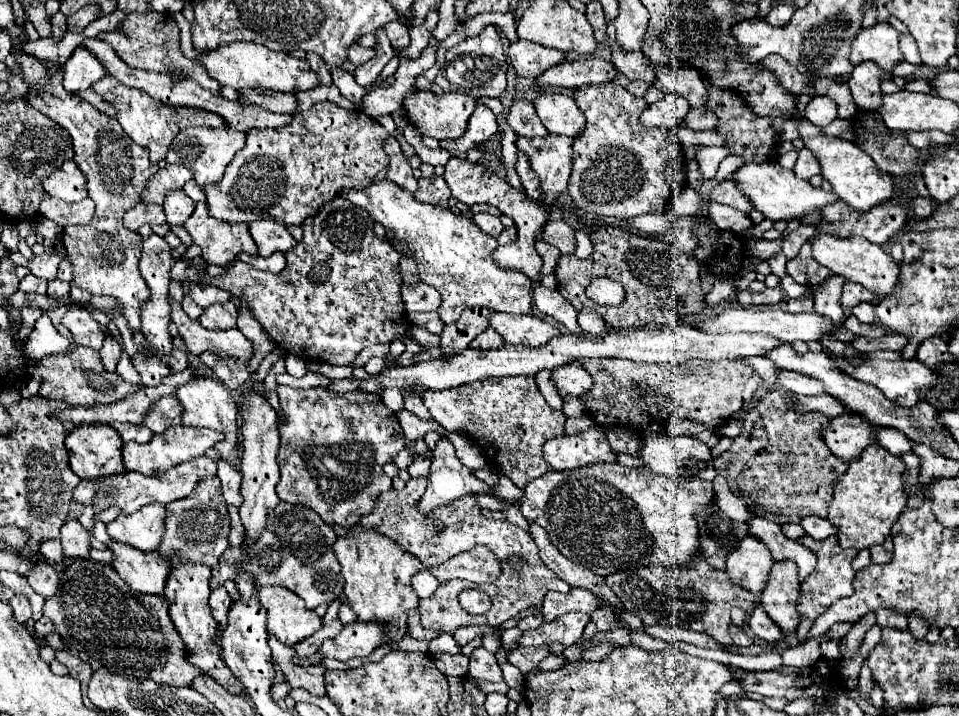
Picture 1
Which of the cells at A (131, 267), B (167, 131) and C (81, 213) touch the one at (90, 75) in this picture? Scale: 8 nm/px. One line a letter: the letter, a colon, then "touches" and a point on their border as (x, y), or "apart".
A: touches (63, 86)
B: touches (97, 81)
C: apart

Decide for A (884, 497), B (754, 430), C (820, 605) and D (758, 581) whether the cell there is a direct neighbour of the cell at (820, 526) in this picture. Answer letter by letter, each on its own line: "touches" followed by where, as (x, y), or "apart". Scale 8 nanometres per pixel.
A: touches (833, 525)
B: touches (813, 515)
C: touches (820, 539)
D: apart

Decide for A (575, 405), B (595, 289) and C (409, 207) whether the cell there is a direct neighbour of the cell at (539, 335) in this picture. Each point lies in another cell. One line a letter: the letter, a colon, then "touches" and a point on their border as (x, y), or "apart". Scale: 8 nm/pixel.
A: apart
B: apart
C: touches (510, 312)

